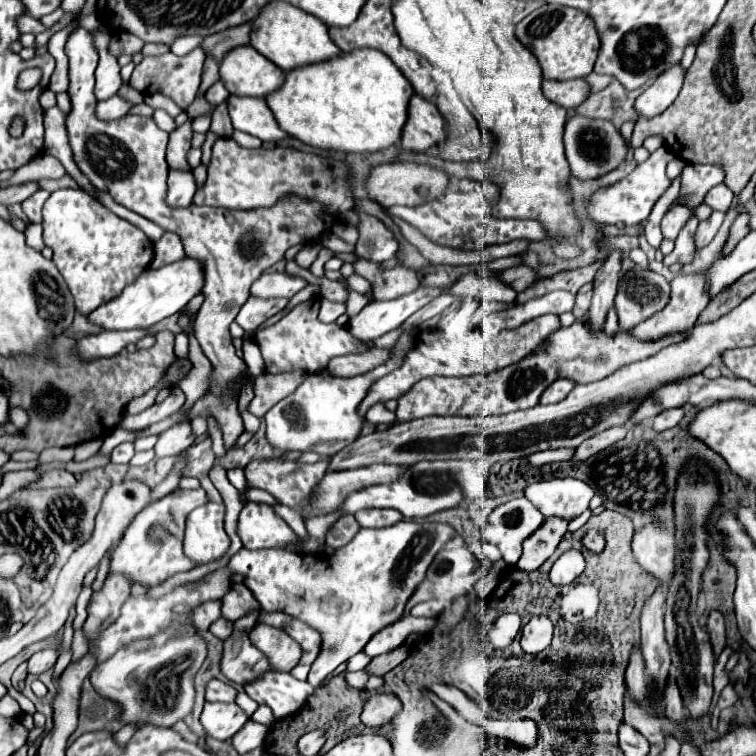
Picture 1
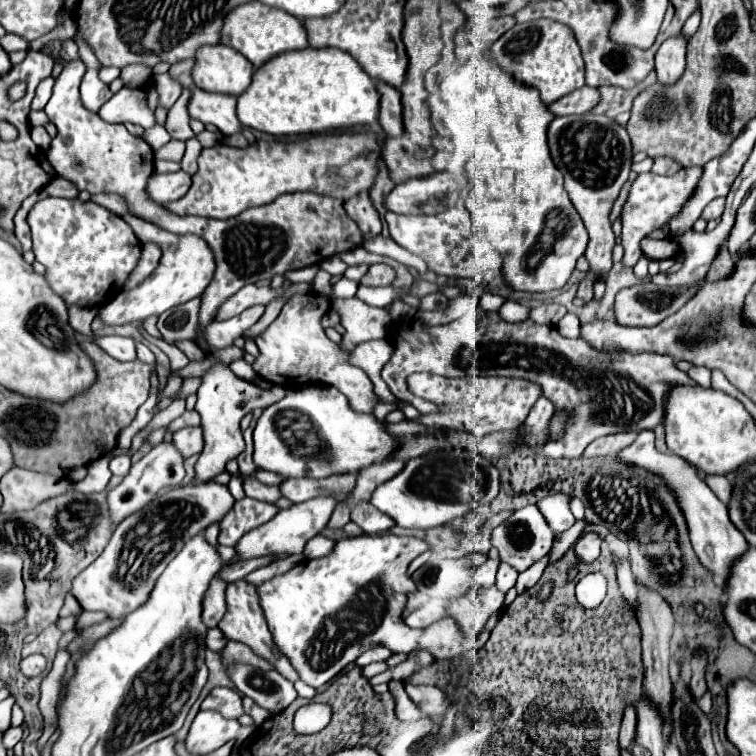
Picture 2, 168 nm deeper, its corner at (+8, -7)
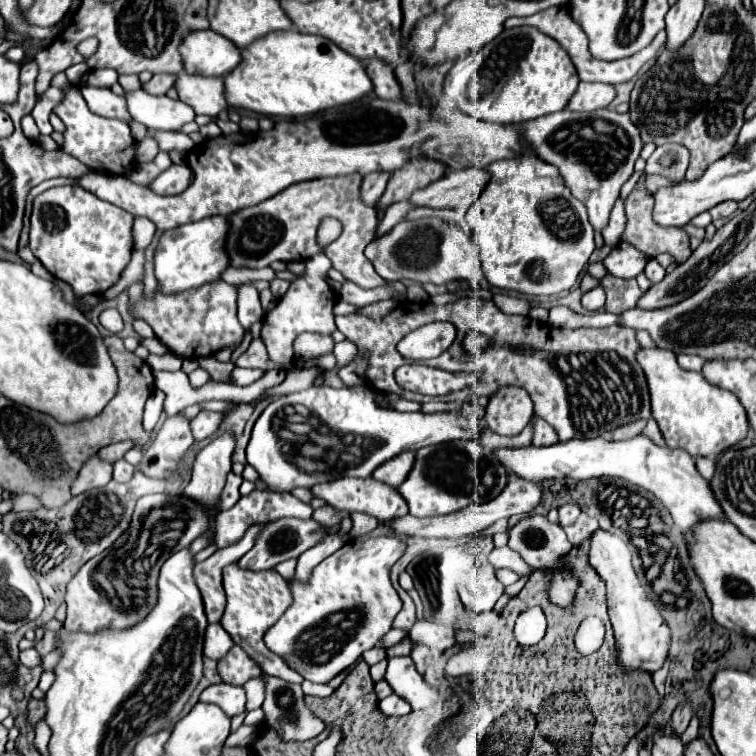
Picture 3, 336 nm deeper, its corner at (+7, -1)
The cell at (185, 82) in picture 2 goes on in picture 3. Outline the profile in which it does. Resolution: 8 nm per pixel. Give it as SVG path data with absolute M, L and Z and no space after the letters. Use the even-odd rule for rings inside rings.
M154 74L150 82L142 84L142 88L144 88L148 94L162 96L162 94L166 94L166 92L174 86L174 80L176 80L176 76L170 76L170 74Z

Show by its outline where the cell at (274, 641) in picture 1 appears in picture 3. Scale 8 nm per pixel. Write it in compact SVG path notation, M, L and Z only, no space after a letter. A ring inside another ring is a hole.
M232 646L230 652L222 660L218 660L218 672L222 680L232 686L242 686L254 676L262 676L258 664L254 664L254 660L238 646Z

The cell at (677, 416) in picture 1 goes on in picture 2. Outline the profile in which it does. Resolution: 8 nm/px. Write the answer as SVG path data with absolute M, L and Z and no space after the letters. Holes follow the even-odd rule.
M651 430L639 432L637 440L631 446L623 448L615 458L625 464L635 464L635 466L659 476L665 482L665 486L671 490L677 506L683 512L693 550L699 556L701 564L705 568L709 568L717 578L725 580L729 574L729 566L733 564L733 558L739 558L749 548L749 544L745 542L743 534L733 526L733 522L729 522L727 506L699 478L697 468L675 454L657 452L653 442L655 442L655 434Z

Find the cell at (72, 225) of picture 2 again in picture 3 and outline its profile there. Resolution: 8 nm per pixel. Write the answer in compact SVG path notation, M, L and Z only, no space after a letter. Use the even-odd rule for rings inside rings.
M58 186L42 192L32 202L30 250L46 270L68 282L76 296L104 294L120 280L132 256L134 216L122 208L98 200L80 186Z

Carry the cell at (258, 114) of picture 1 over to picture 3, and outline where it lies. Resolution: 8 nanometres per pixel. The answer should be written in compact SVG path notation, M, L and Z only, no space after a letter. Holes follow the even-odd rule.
M180 72L176 78L176 90L182 102L194 108L196 116L218 116L222 110L228 108L224 98L224 80L222 78L204 78L204 76L190 76Z

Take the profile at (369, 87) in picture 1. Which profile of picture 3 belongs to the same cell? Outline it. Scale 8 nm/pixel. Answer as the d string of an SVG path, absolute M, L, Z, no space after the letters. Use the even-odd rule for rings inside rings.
M298 30L270 32L266 38L260 38L254 44L250 44L250 48L244 48L242 58L244 60L238 66L238 70L224 76L224 88L226 88L224 94L232 108L244 108L264 116L302 118L318 114L328 108L352 104L372 92L372 82L366 74L364 64L358 58L350 56L348 52L342 52L342 48L338 48L334 42L322 36L302 34Z

